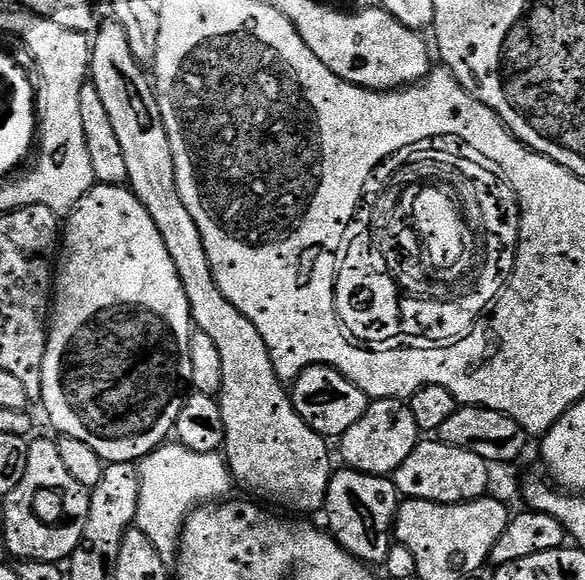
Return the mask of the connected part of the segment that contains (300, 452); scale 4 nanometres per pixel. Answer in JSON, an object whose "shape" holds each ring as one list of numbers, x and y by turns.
{"shape":[[117,21,100,22,91,41,89,72,91,83,99,91,99,99,103,99,103,107,111,118,111,127,115,127,115,135,123,146,128,188,147,207,147,215,155,219,155,227,163,235,167,255,171,255,171,263,179,271,196,332,208,335,219,350,219,360,223,363,223,387,219,394,225,428,223,456,232,480,253,493,273,497,275,504,294,509,297,512,294,514,309,515,305,513,316,509,318,512,325,504,329,478,335,472,335,464,325,446,328,445,326,438,320,437,295,411,293,398,278,379,267,343,255,331,255,323,219,291,203,247,203,235,199,235,191,211,183,207,175,183,175,159,158,94,150,78,149,81,145,78,146,70,131,55,127,34]]}

